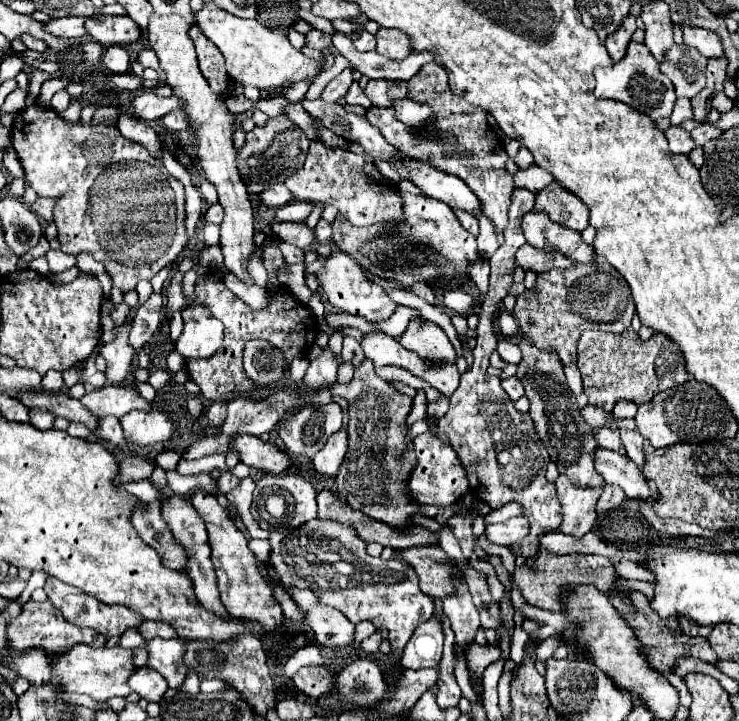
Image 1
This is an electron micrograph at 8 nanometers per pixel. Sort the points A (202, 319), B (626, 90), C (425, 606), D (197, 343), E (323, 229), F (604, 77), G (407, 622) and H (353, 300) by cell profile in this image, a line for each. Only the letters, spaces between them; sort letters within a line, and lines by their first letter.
A D
B F
C G
E
H

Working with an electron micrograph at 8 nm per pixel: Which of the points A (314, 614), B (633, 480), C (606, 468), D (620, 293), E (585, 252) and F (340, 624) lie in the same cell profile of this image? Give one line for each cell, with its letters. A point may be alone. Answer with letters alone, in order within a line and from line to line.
A F
B C
D
E

